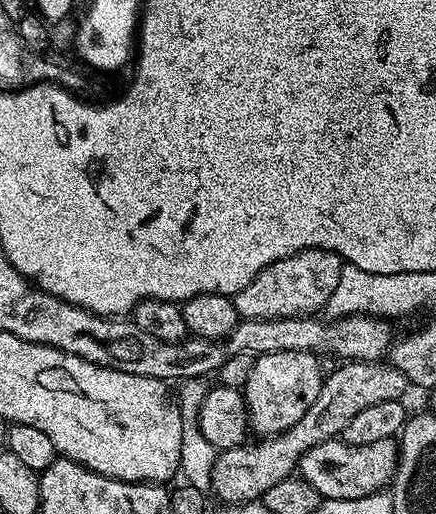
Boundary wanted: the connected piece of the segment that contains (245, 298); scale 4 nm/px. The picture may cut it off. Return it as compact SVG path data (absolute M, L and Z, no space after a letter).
M303 250L262 268L246 288L231 295L232 303L244 320L307 318L327 307L334 288L338 288L338 276L342 276L345 265L343 258L329 250Z

